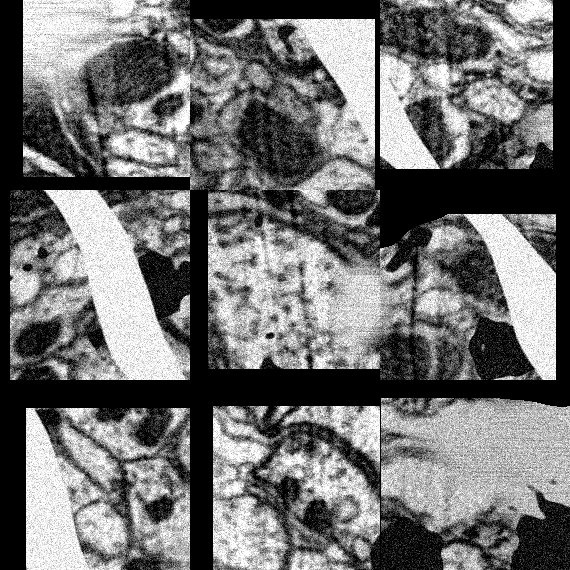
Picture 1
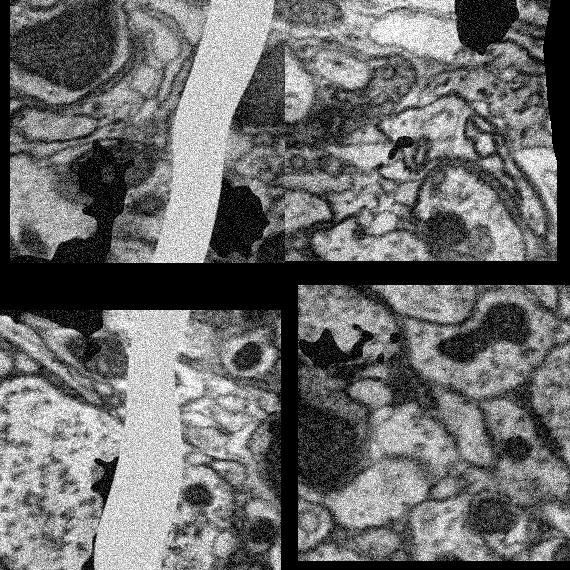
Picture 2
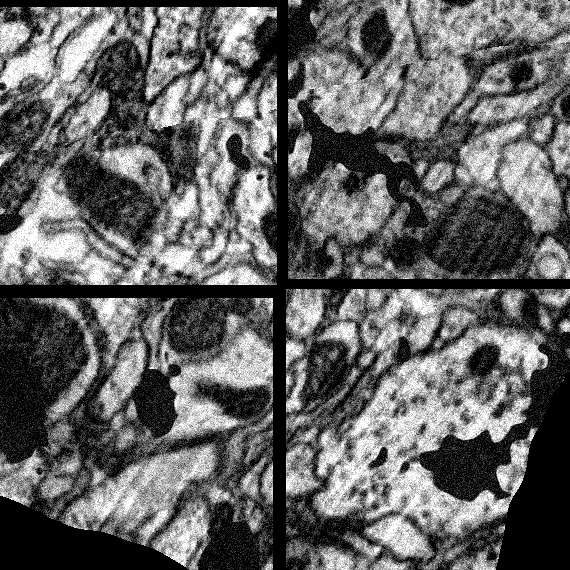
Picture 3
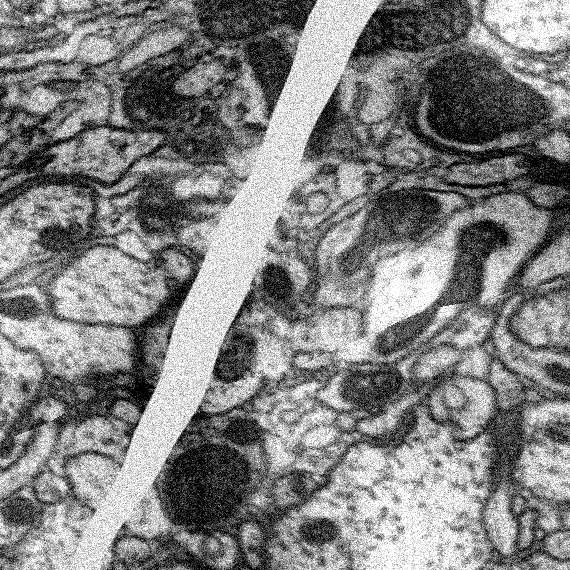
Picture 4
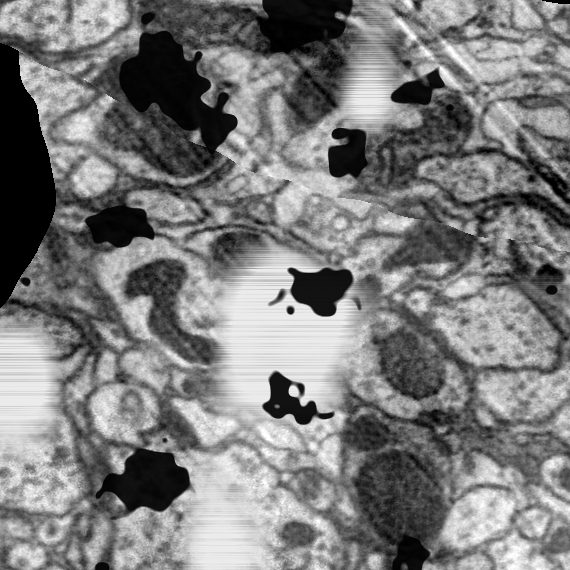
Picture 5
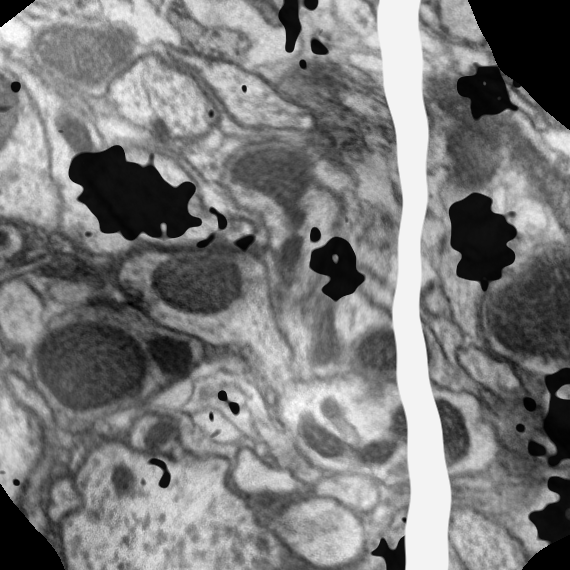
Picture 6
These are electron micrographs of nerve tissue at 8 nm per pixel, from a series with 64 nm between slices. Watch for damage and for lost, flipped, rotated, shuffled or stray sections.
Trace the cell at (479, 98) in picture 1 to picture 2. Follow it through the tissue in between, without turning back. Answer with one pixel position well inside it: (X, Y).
(341, 70)

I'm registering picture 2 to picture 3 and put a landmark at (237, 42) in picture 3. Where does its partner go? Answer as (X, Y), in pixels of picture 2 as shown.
(437, 196)

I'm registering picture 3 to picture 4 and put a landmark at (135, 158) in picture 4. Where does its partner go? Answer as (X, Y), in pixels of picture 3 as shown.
(169, 77)

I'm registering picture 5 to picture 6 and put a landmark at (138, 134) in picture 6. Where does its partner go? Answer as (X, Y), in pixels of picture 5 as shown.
(560, 299)

